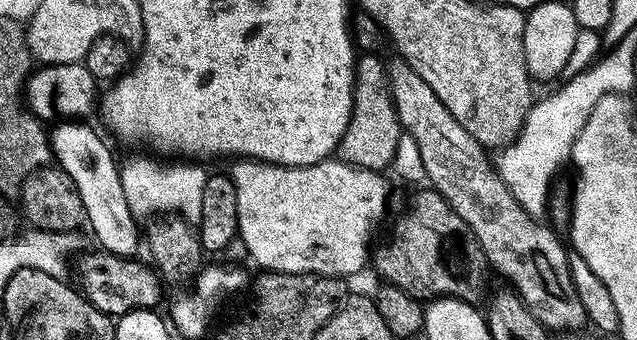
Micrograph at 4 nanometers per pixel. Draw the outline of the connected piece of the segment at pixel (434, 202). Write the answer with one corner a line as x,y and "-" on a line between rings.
425,186
422,192
417,192
410,198
409,209
394,222
389,237
378,248
376,245
371,256
371,264
372,267
377,267
377,272
385,279
386,285
402,288
411,296
462,300
474,306
480,305
481,299
482,301
486,299
487,261
479,242
474,238
473,231
469,229
467,222
463,222
463,218
459,218
459,214
451,210
449,203
429,186

